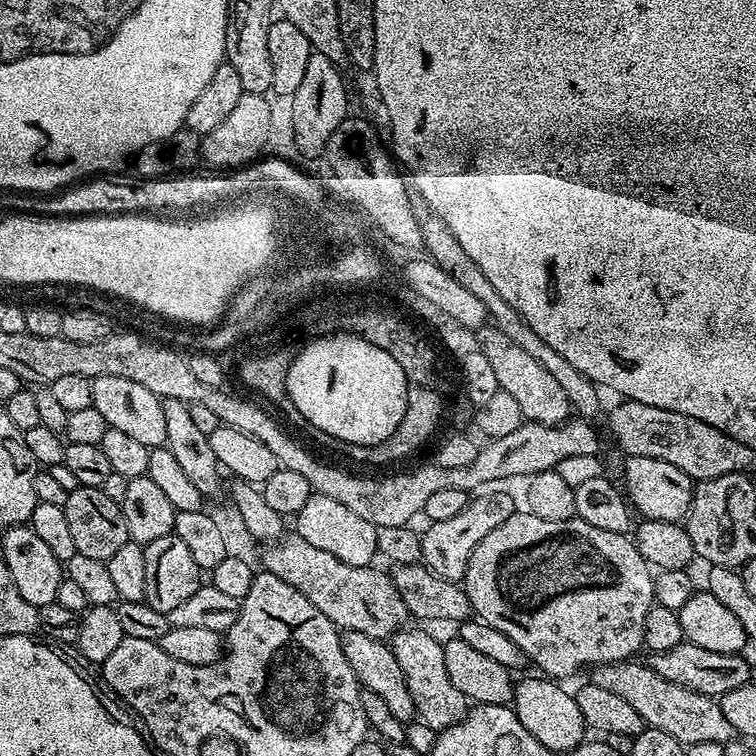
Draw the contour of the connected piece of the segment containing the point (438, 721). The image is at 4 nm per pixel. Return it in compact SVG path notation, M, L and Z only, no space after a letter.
M405 626L391 637L390 647L394 658L398 658L398 666L402 666L406 686L410 686L419 720L426 722L426 726L438 734L459 722L464 717L466 701L464 695L455 688L454 682L450 682L450 674L446 674L443 643L420 628Z

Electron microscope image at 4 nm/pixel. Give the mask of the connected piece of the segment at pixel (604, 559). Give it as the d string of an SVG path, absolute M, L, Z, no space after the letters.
M518 510L502 526L490 530L478 546L474 546L474 554L470 554L470 562L466 566L466 574L462 581L462 587L468 596L471 611L479 619L485 620L494 630L502 630L510 642L518 642L518 646L524 651L533 665L537 664L539 671L548 678L561 678L560 676L572 676L575 672L591 670L598 664L616 664L619 660L632 660L636 651L644 648L644 635L642 626L646 622L646 610L650 610L656 599L656 582L653 569L642 558L642 554L636 548L635 539L629 538L622 532L610 530L598 530L598 526L590 526L590 522L573 518L566 521L555 521L536 517L527 510Z

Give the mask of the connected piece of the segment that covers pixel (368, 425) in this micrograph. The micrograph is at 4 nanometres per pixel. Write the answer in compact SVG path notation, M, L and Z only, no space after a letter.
M335 340L318 342L316 348L308 348L305 356L292 367L292 382L298 394L298 403L302 409L302 417L309 425L320 432L340 440L346 444L380 444L398 430L398 422L402 422L402 414L406 414L406 398L410 387L407 372L378 346L371 342L364 345L364 340Z

